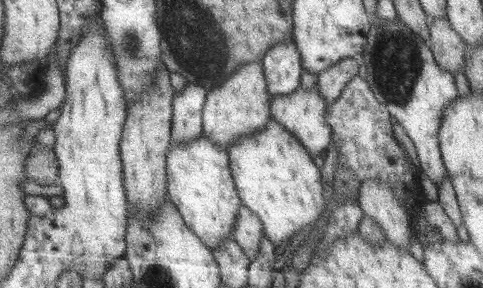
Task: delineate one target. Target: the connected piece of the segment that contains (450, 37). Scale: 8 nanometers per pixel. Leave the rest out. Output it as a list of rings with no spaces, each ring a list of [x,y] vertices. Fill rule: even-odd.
[[[442,17],[442,19],[429,19],[429,24],[429,46],[439,67],[454,76],[459,71],[464,71],[467,45],[451,27],[450,21]]]

